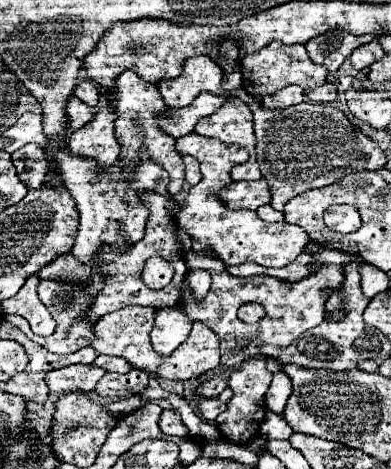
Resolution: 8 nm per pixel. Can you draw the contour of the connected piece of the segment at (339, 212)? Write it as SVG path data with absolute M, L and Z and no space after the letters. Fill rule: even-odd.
M345 204L332 205L324 213L324 223L331 230L339 233L351 233L359 229L359 213L355 213L355 207L347 207Z

